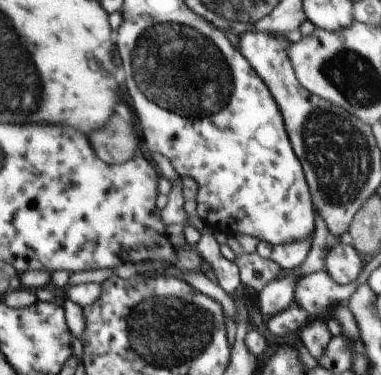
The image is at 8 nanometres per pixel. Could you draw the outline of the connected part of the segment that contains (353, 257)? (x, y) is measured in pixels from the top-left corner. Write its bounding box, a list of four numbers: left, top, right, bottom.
[324,244,362,285]

